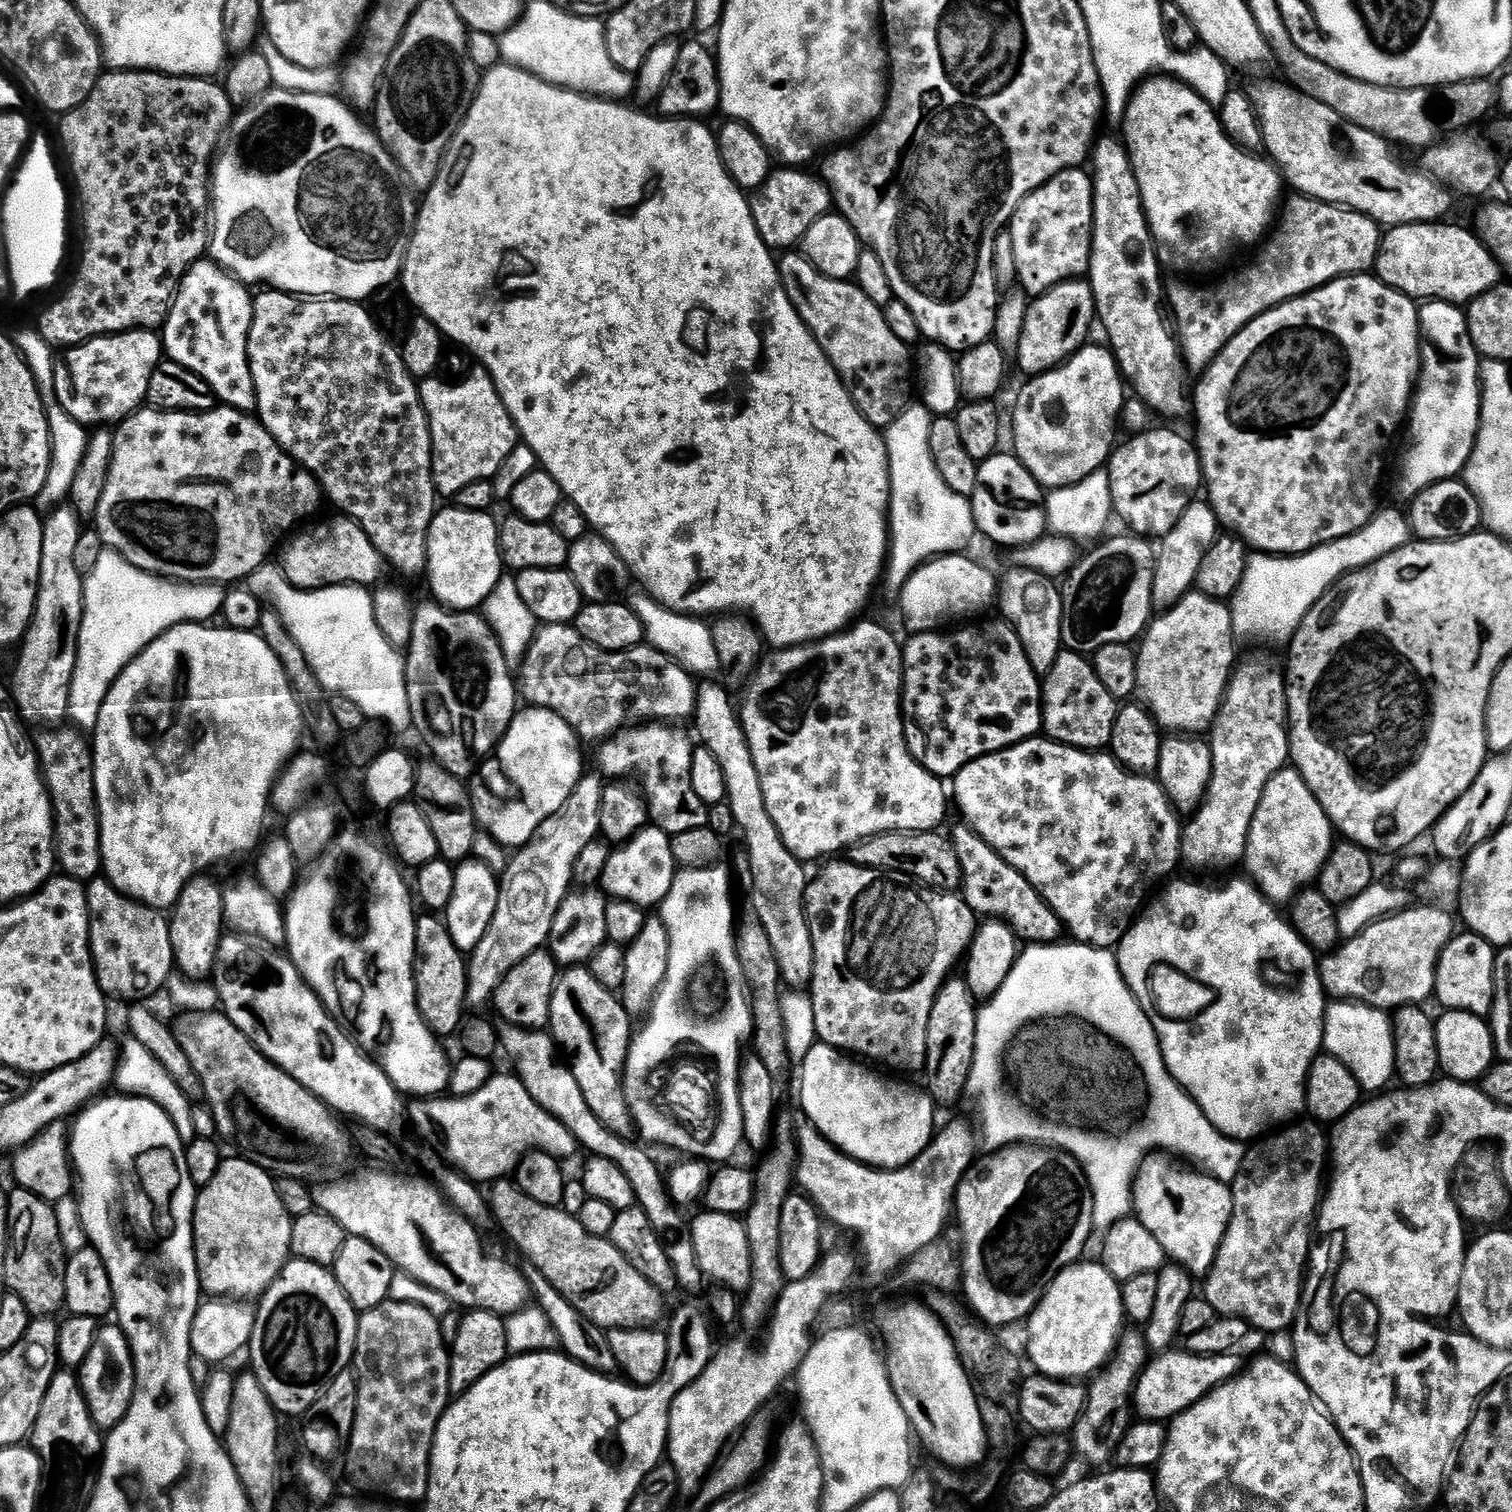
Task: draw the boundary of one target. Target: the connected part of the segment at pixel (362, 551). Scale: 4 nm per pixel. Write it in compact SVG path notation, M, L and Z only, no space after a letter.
M343 514L332 515L336 516L330 517L329 520L317 519L312 522L317 524L309 523L304 526L309 528L301 527L295 534L287 537L288 545L278 557L284 577L295 588L309 590L326 588L333 584L379 585L380 575L383 574L384 568L386 569L384 557L378 554L368 535L351 518Z

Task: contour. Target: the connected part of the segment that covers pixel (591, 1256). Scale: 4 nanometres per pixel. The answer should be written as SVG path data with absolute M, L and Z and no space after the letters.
M515 1179L495 1181L489 1188L492 1189L487 1189L486 1199L491 1215L496 1215L501 1230L512 1239L511 1247L520 1248L531 1267L542 1273L574 1310L605 1330L642 1328L657 1323L656 1319L664 1312L662 1293L630 1266L611 1239L591 1236L569 1212L534 1202L530 1194L516 1185Z

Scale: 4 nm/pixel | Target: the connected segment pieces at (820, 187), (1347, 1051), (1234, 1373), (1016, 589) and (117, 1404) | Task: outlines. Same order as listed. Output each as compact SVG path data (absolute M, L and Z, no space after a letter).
M784 166L773 171L762 187L751 193L750 203L754 214L754 226L762 234L762 242L773 250L792 250L803 241L806 230L818 222L818 218L833 211L832 192L819 175L807 176L807 171Z
M1332 1002L1327 1005L1324 1014L1323 1051L1342 1062L1342 1066L1346 1066L1350 1074L1354 1074L1365 1093L1376 1094L1387 1089L1391 1085L1388 1083L1396 1076L1394 1034L1389 1013L1368 1004Z
M1169 1350L1149 1361L1136 1383L1134 1408L1145 1421L1168 1422L1194 1406L1203 1396L1209 1396L1220 1384L1235 1379L1242 1372L1239 1355L1227 1352L1221 1356L1194 1356L1187 1350Z
M1012 568L1009 576L999 581L998 608L1004 611L1003 619L1018 634L1022 642L1022 650L1026 650L1026 658L1030 658L1030 666L1036 675L1047 676L1054 662L1060 657L1064 648L1062 638L1062 602L1061 589L1056 588L1049 577L1041 572L1032 572L1028 568Z
M115 1323L97 1327L94 1346L90 1346L90 1354L86 1354L84 1363L78 1369L80 1391L90 1410L90 1418L101 1430L116 1428L126 1418L130 1410L130 1402L136 1389L136 1367L132 1361L132 1347L122 1329Z

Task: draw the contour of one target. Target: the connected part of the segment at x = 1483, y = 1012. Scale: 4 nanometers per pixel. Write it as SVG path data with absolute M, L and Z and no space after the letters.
M1467 930L1453 935L1442 950L1436 967L1435 999L1440 999L1440 1008L1454 1012L1469 1012L1475 1016L1487 1017L1492 1011L1496 989L1497 949L1475 932Z

